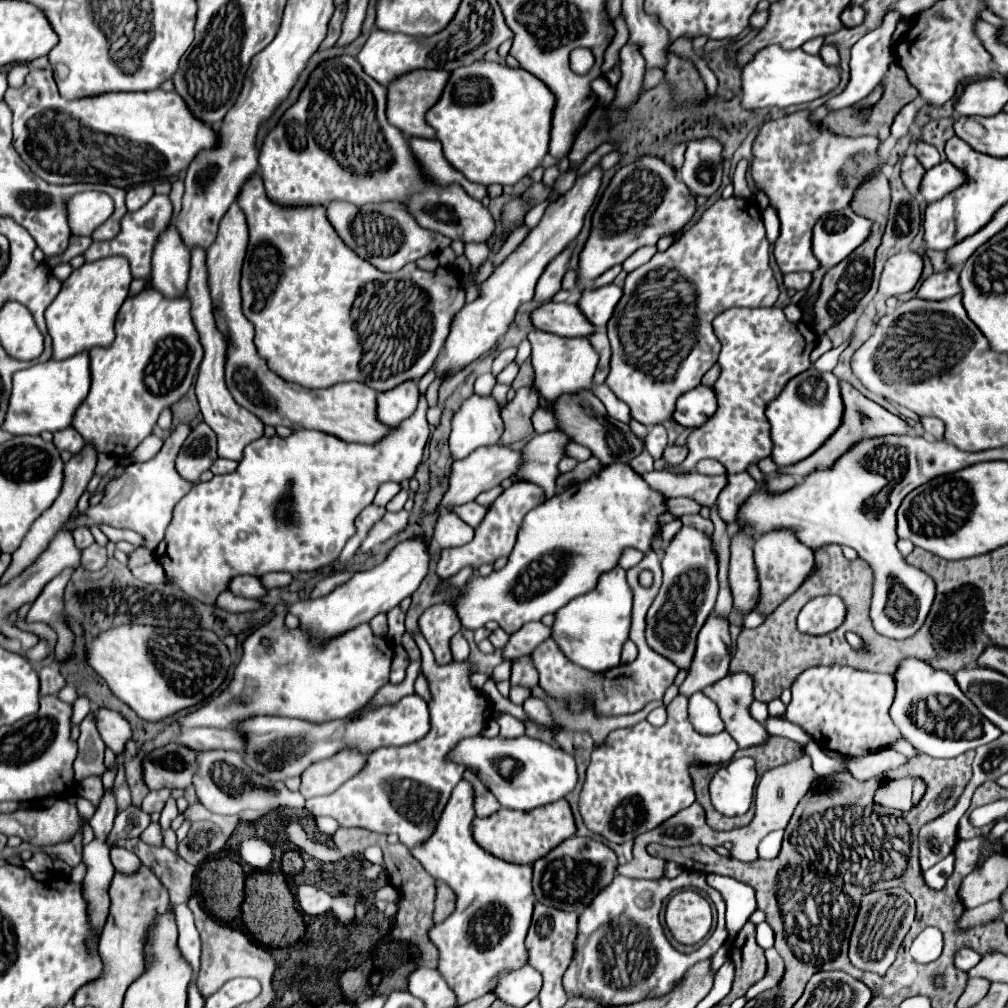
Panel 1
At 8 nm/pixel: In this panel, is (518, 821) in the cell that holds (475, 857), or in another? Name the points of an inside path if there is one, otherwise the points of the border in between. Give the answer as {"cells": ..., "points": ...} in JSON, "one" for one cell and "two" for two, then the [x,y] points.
{"cells":"two","points":[[476,817],[471,824],[471,832],[473,840],[483,850],[501,860],[505,860],[505,862],[531,865]]}

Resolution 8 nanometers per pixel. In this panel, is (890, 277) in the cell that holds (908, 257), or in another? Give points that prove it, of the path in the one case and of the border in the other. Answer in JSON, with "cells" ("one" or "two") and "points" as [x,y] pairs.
{"cells":"one","points":[[898,265]]}

